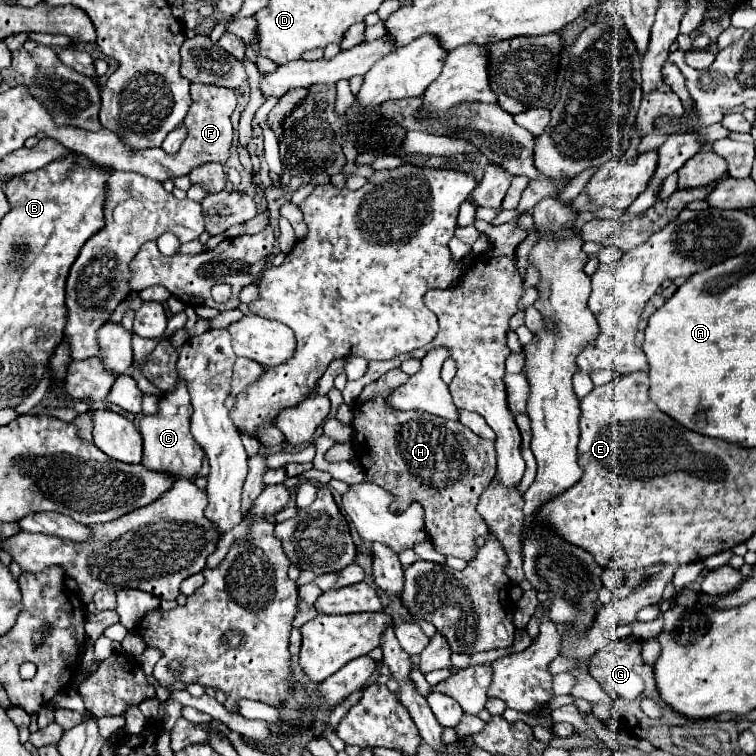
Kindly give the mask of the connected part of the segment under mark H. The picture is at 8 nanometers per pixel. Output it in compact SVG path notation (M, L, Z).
M391 369L385 375L381 375L377 381L369 383L361 395L357 397L353 405L353 439L351 445L355 449L355 455L365 469L365 481L377 483L379 487L395 493L393 509L402 511L402 499L415 499L425 509L425 529L429 531L429 537L435 545L435 549L441 555L453 555L461 557L465 561L473 559L475 539L485 537L489 533L485 521L475 511L479 497L483 495L485 487L489 487L497 463L495 463L495 443L489 439L481 439L471 429L463 427L459 421L441 419L437 415L425 413L425 411L395 411L385 405L385 397L401 385L401 381L407 381L409 375L401 369Z

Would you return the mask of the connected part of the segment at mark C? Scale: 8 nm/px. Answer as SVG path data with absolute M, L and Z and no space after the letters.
M183 381L177 383L177 389L171 393L165 393L165 397L159 403L159 411L151 417L143 417L139 423L143 437L143 467L167 473L173 479L193 479L197 471L201 469L203 461L203 449L195 443L193 435L189 433L189 419L193 413L193 405L187 393L187 387Z

